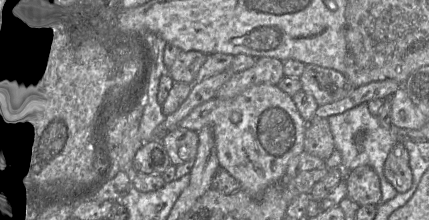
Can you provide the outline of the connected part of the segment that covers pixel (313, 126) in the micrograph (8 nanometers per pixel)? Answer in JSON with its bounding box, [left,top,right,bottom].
[304,117,335,160]

